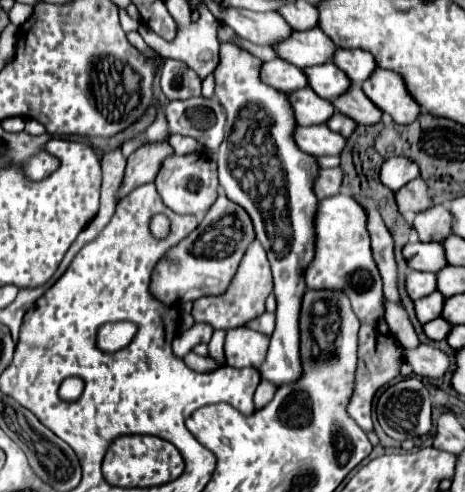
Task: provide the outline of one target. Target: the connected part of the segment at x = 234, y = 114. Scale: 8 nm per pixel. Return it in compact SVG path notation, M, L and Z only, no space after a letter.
M223 43L219 51L219 65L215 77L215 97L225 109L225 139L219 147L219 183L225 195L241 205L253 225L255 237L265 247L277 297L277 327L271 337L271 345L263 365L259 367L261 379L273 385L291 383L301 377L299 359L299 305L307 291L305 269L315 255L315 211L317 197L313 193L313 181L319 165L315 157L297 149L293 141L295 119L287 95L261 83L259 67L263 63L237 45Z

